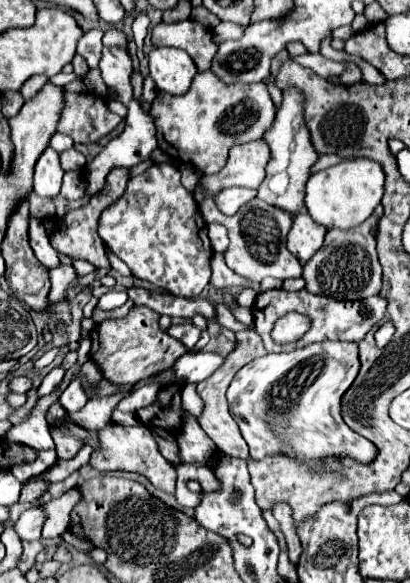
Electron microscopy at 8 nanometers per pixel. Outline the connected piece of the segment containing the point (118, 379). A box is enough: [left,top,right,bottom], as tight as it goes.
[90,305,186,387]

